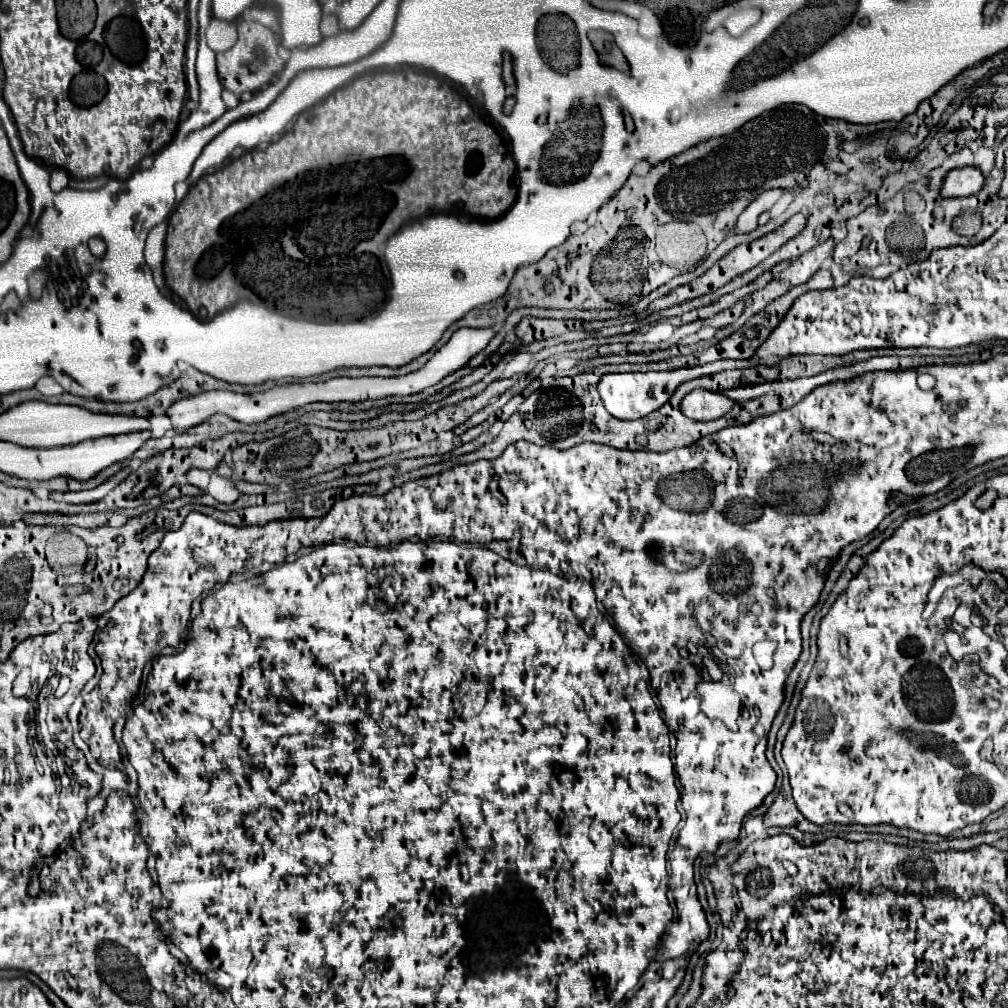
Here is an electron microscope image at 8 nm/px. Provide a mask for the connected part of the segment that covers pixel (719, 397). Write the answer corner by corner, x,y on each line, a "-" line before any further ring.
694,390
682,400
682,412
692,420
716,420
724,416
734,406
734,400
730,400
724,394
708,392
708,390

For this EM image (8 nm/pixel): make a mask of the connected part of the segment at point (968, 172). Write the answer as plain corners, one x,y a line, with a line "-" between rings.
964,166
964,168
956,168
950,170
940,194
944,198
952,198
952,196
972,196
976,192
980,192
984,184
984,174
980,168
974,166

